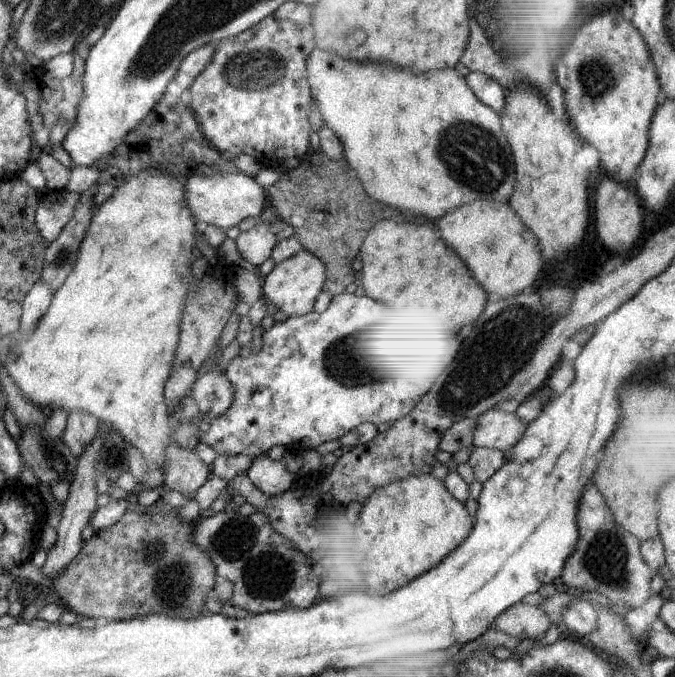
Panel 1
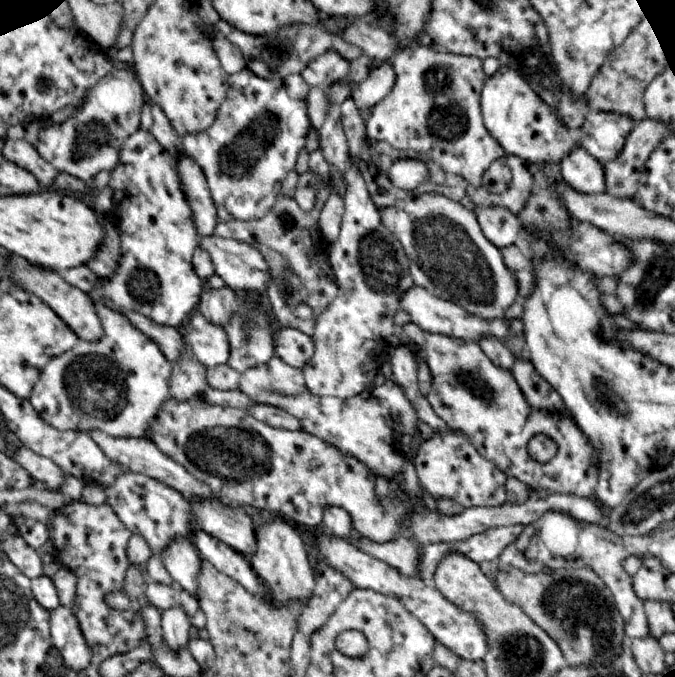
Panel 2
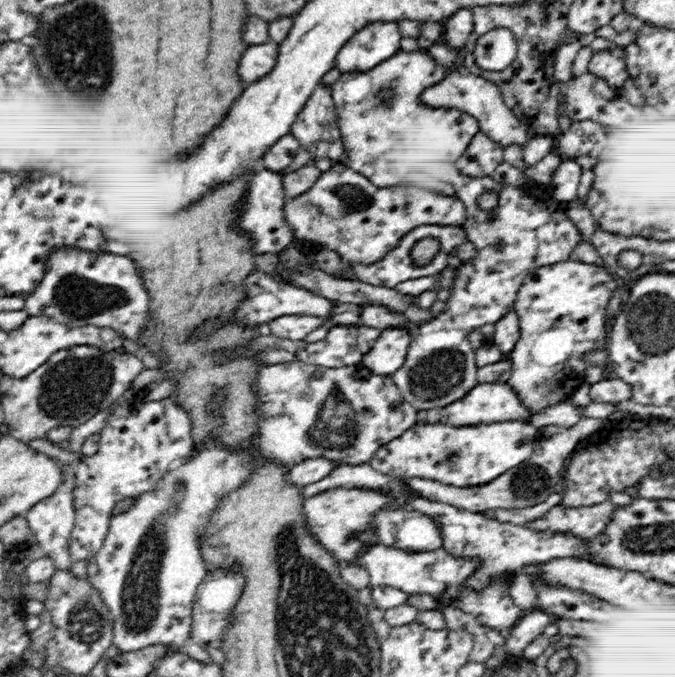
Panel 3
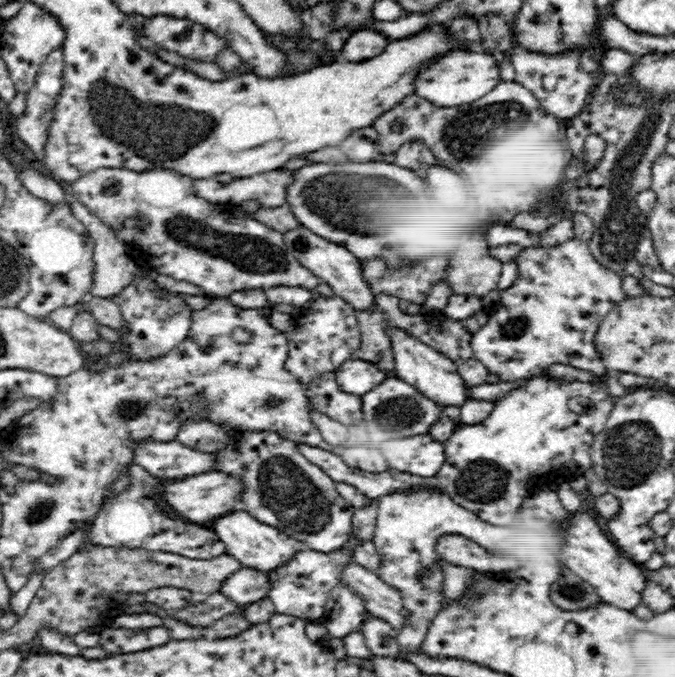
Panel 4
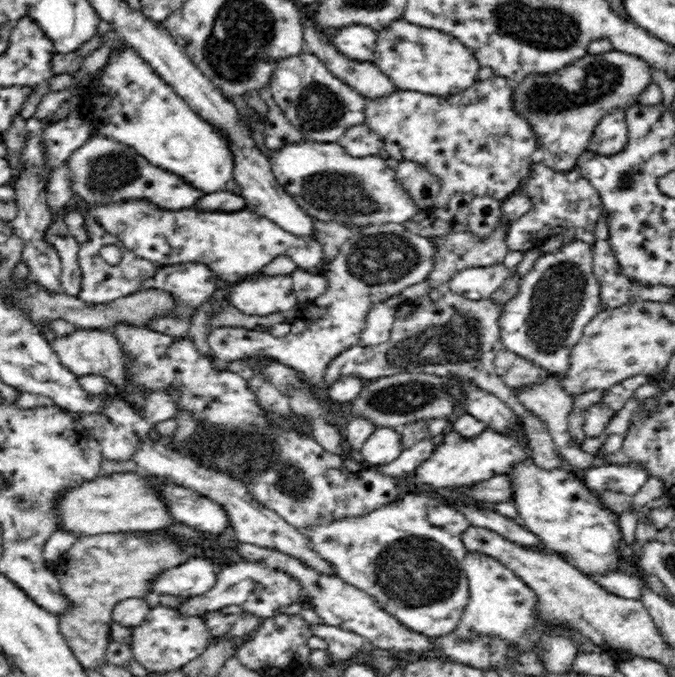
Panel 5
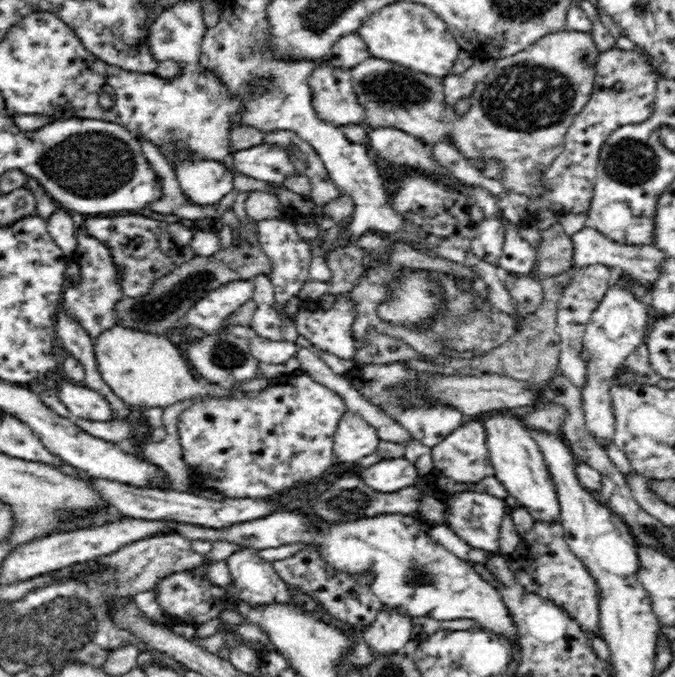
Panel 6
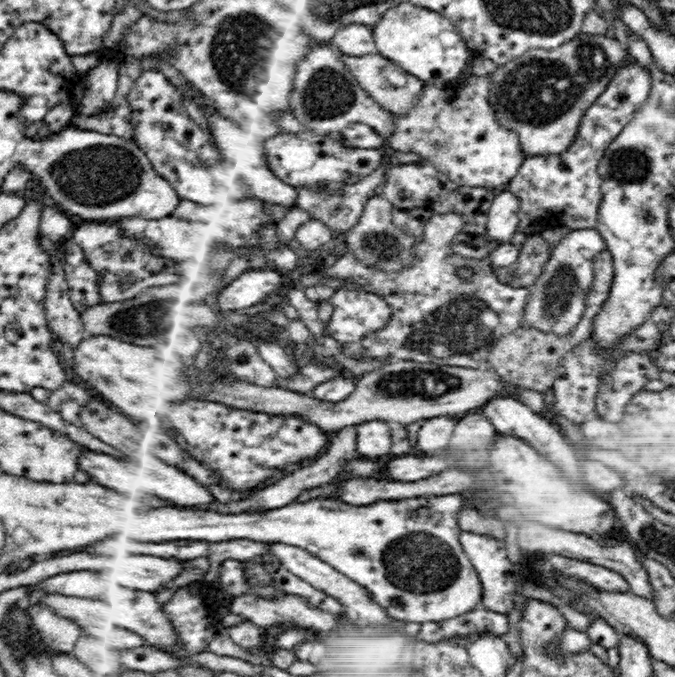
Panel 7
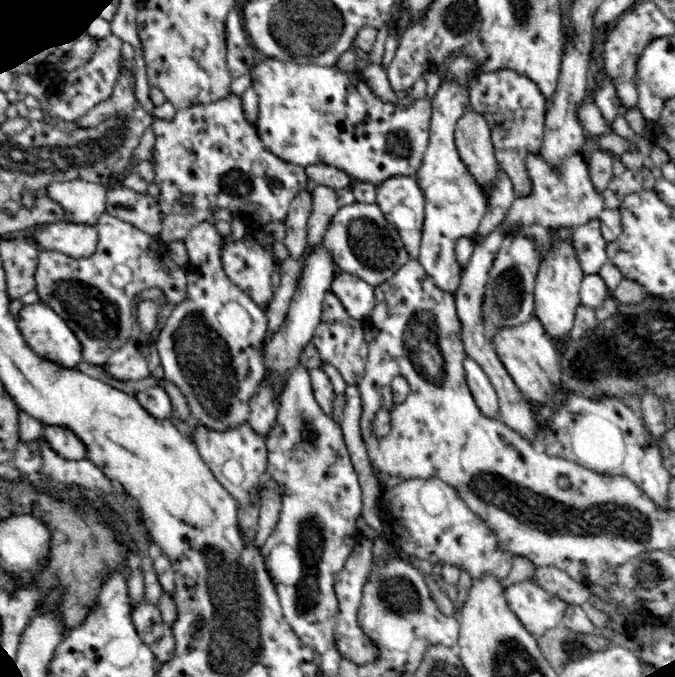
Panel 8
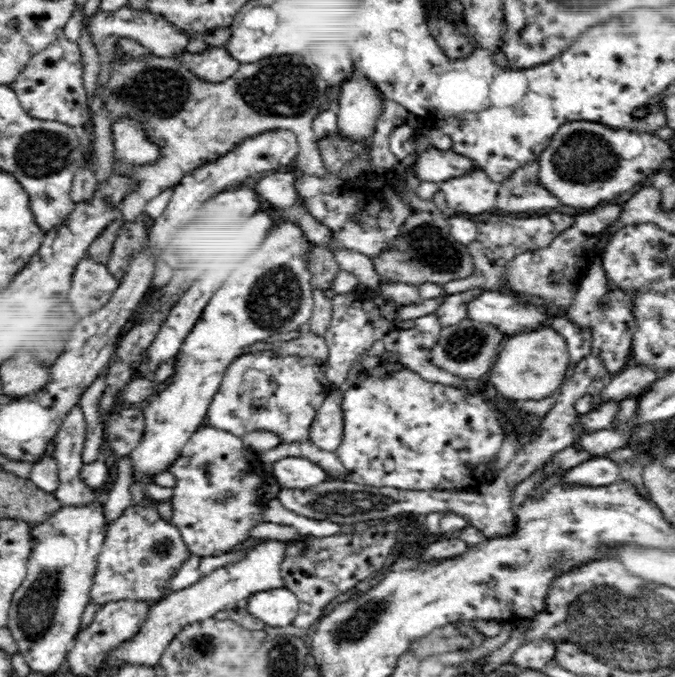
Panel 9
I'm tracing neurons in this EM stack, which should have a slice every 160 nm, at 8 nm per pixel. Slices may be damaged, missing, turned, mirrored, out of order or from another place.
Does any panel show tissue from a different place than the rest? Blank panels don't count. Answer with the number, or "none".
1

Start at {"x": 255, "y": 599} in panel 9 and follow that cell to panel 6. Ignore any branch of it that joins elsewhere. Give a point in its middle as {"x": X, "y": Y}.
{"x": 390, "y": 633}

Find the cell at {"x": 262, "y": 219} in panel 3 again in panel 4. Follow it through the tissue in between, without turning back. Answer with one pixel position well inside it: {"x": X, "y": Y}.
{"x": 270, "y": 190}

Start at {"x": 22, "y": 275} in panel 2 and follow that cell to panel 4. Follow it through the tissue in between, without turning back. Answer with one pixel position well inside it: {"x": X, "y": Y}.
{"x": 458, "y": 550}

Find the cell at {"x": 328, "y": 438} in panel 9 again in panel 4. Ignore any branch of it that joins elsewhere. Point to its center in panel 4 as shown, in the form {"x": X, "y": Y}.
{"x": 423, "y": 456}

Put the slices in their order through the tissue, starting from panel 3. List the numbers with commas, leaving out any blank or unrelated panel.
3, 8, 4, 2, 5, 7, 6, 9

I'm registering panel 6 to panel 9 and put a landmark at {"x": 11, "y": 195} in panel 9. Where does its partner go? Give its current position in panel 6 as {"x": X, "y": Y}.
{"x": 663, "y": 195}

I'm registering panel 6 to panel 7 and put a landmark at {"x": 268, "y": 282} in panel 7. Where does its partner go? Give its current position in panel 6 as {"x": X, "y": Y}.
{"x": 266, "y": 289}

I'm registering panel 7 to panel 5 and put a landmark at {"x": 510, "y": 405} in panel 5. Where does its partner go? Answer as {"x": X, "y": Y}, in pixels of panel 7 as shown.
{"x": 512, "y": 398}

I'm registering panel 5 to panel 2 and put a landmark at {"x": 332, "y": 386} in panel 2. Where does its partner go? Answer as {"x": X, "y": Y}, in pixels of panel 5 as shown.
{"x": 299, "y": 366}

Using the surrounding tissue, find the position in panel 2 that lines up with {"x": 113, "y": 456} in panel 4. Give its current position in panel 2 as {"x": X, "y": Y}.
{"x": 346, "y": 592}

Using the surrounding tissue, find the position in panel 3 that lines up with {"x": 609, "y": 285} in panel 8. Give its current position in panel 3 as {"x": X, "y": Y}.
{"x": 376, "y": 612}

